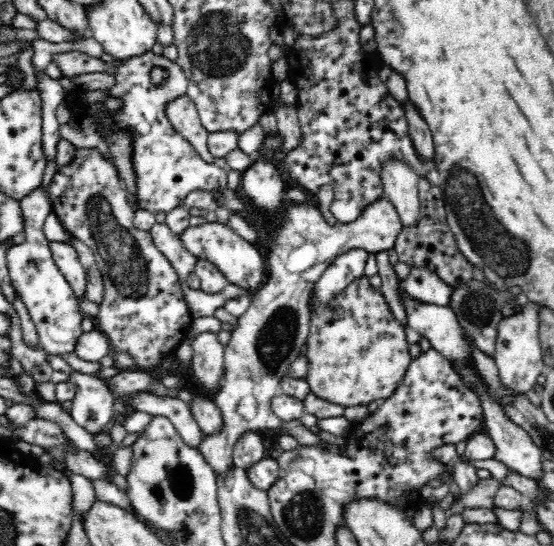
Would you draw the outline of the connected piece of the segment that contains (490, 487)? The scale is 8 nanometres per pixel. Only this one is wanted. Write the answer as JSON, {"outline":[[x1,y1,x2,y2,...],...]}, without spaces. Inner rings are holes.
{"outline":[[491,477,487,480,479,480,476,486,472,486,462,498,458,499,445,514,462,514,466,508,488,508,492,510,495,506,495,497,501,488,501,482]]}

